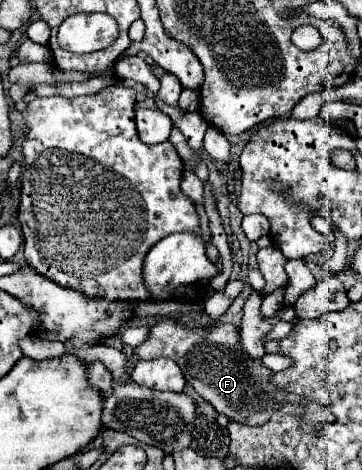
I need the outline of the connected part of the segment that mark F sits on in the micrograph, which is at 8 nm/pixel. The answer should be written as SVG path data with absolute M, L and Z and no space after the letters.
M165 318L151 328L149 340L135 348L135 354L141 360L153 360L161 356L173 358L197 394L203 396L219 414L237 424L261 426L283 404L297 402L297 394L271 384L271 370L263 366L261 358L251 358L245 354L241 348L239 330L233 324L221 324L215 328L189 328L175 318Z

